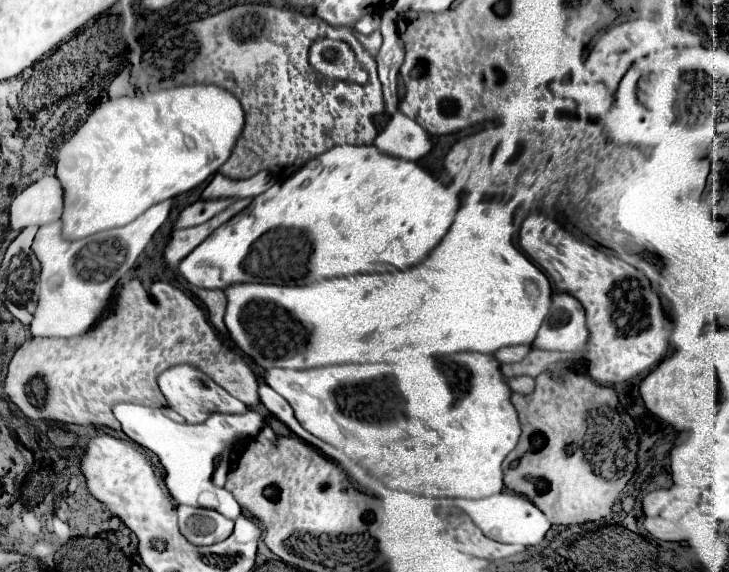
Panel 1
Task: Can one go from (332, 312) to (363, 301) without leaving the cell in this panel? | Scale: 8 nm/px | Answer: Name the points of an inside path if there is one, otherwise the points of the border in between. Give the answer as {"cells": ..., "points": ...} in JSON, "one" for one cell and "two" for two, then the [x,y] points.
{"cells":"one","points":[[353,297]]}

